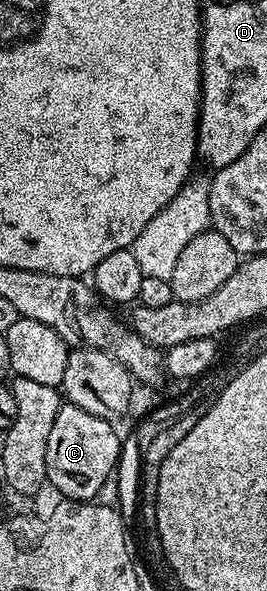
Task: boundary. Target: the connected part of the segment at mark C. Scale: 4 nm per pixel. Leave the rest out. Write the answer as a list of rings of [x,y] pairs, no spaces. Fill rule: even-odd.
[[[60,406],[45,453],[47,483],[63,494],[60,496],[71,501],[94,500],[105,481],[116,474],[121,435],[111,427],[114,426],[110,419],[93,417],[93,413],[85,413],[80,407]]]

